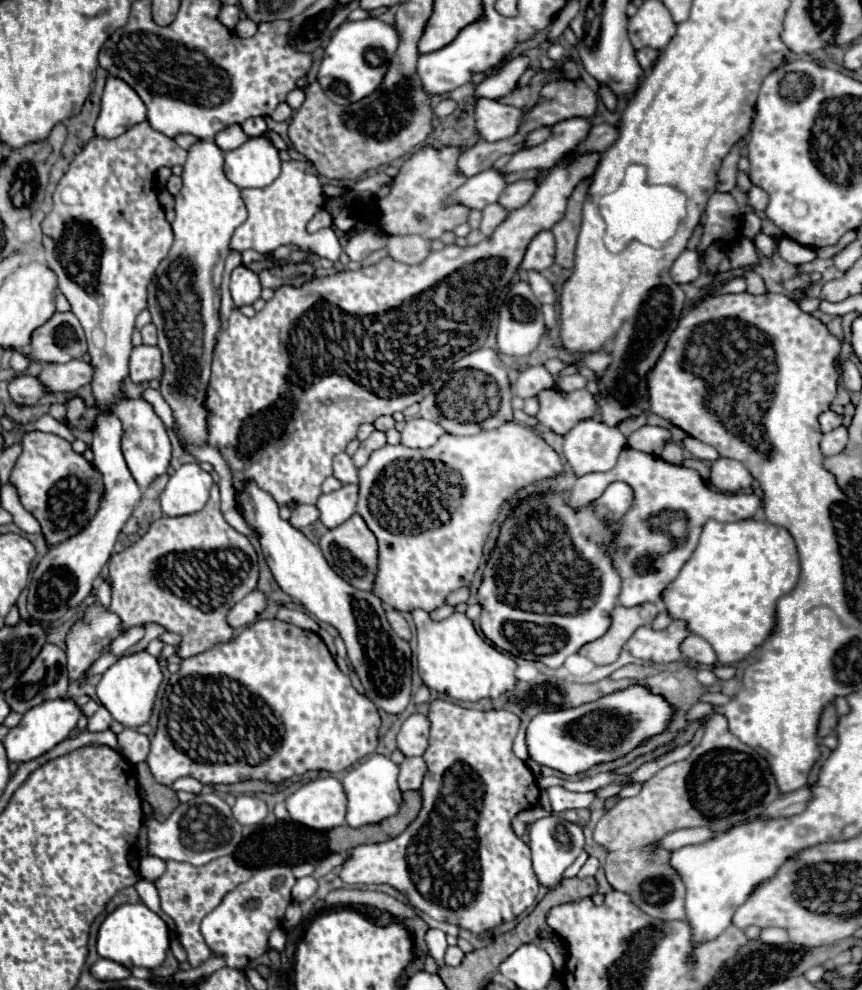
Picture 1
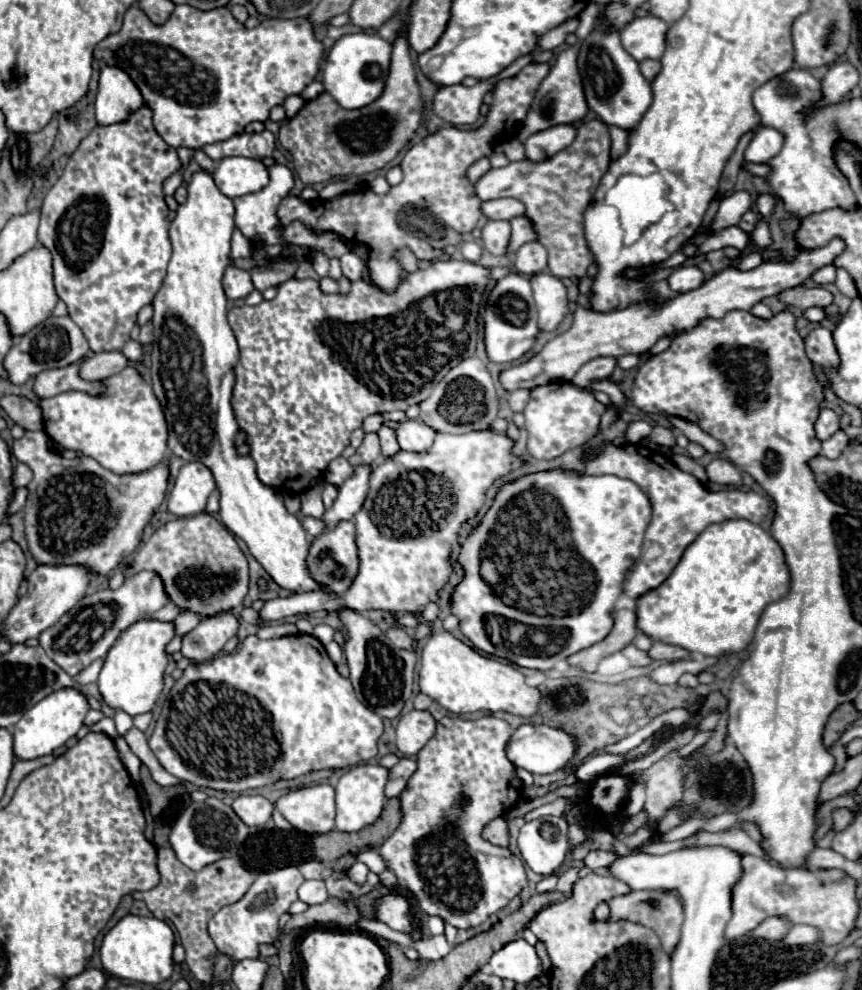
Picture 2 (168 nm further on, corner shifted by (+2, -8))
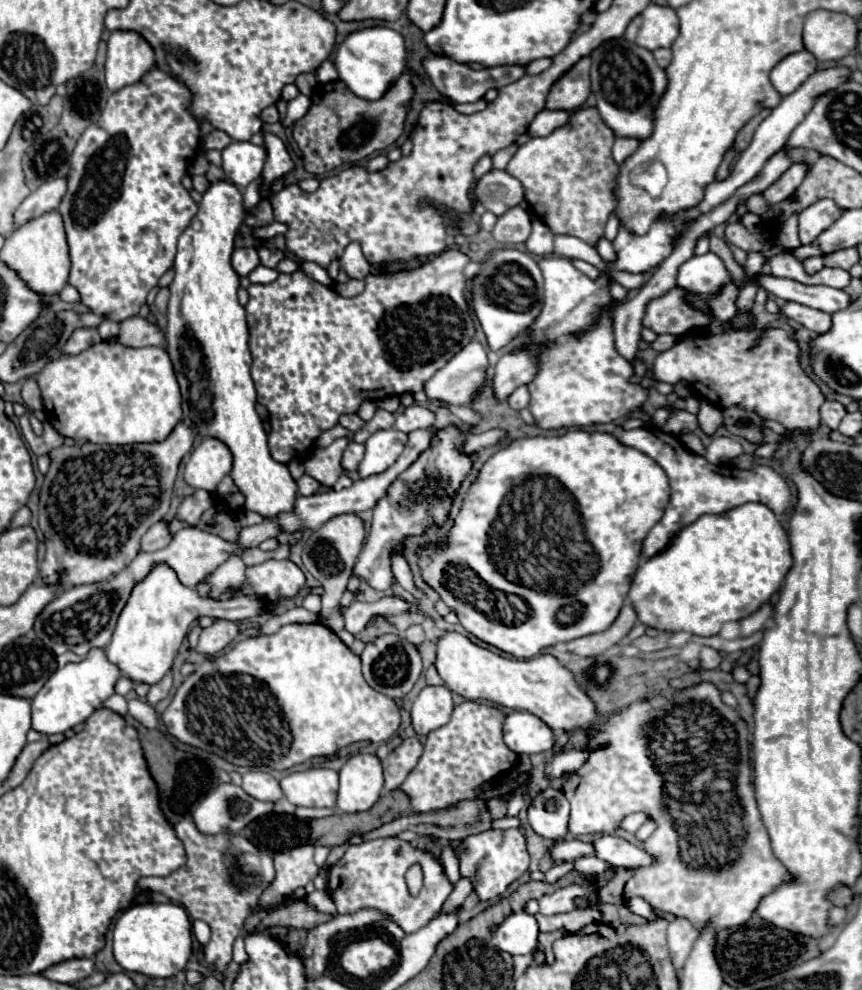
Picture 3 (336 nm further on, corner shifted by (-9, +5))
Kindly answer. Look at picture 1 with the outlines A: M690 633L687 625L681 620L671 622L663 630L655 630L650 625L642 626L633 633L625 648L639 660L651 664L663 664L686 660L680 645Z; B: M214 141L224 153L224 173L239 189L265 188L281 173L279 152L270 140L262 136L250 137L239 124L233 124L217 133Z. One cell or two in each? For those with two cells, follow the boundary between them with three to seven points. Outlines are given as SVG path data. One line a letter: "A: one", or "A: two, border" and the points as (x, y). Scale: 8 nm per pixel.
A: one
B: two, border (249, 136), (241, 145), (224, 153)

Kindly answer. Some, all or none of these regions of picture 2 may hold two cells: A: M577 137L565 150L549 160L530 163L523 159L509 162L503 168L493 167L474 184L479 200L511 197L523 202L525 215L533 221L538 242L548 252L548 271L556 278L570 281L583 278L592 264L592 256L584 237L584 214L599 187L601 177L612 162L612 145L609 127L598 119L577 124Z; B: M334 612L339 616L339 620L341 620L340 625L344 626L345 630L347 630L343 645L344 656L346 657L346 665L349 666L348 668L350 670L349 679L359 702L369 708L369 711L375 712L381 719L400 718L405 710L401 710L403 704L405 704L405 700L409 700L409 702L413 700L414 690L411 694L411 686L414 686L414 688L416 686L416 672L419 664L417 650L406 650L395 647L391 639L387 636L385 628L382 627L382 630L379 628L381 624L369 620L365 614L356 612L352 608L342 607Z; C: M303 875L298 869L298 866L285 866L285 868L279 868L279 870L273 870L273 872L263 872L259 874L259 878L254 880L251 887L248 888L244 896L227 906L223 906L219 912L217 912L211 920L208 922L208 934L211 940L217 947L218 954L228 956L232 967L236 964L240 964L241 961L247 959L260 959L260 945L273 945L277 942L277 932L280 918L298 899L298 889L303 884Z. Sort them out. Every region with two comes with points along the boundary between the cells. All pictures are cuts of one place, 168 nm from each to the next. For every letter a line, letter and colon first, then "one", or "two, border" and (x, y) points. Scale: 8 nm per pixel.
A: one
B: one
C: one

